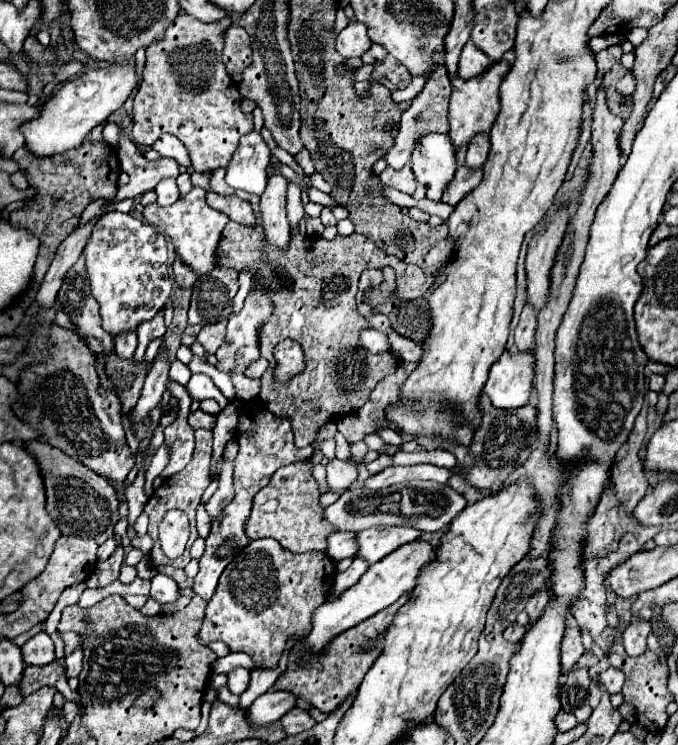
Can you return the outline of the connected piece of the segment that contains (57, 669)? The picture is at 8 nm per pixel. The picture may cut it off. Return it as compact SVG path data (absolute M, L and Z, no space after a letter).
M57 658L50 664L43 666L27 666L23 672L23 680L19 682L19 690L23 696L29 696L31 692L43 688L43 686L53 686L57 688L66 701L81 704L81 697L78 690L72 690L67 683L65 675L65 659Z

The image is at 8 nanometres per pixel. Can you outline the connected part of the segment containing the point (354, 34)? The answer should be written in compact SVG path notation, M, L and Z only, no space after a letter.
M351 20L345 30L337 36L337 52L343 58L359 58L365 50L369 50L371 40L367 36L367 28L363 24Z

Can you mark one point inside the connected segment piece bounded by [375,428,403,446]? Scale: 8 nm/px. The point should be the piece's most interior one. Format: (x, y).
(387, 434)

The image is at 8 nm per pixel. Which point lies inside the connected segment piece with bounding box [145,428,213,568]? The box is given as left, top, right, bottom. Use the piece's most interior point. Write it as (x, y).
(183, 491)

